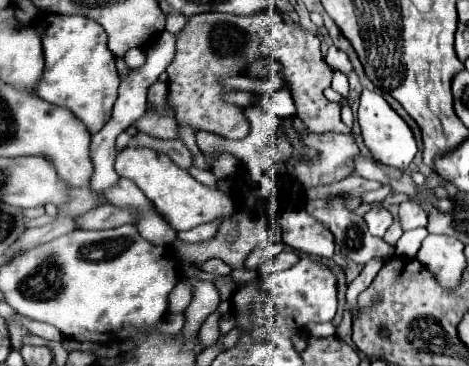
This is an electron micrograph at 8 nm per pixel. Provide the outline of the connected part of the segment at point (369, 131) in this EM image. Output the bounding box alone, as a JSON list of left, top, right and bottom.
[356,91,418,169]

